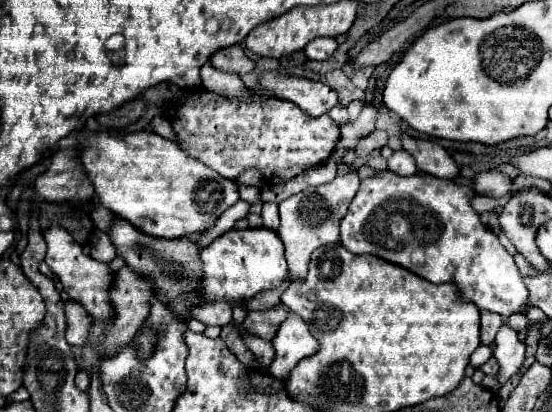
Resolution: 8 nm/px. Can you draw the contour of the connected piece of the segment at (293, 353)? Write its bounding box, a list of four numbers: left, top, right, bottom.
[270,313,318,381]

